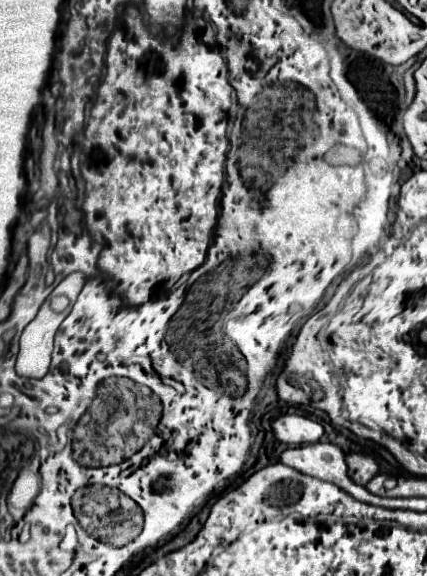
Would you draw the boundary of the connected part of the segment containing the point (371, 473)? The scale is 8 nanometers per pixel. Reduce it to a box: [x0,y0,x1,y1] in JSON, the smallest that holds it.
[345,453,379,485]

